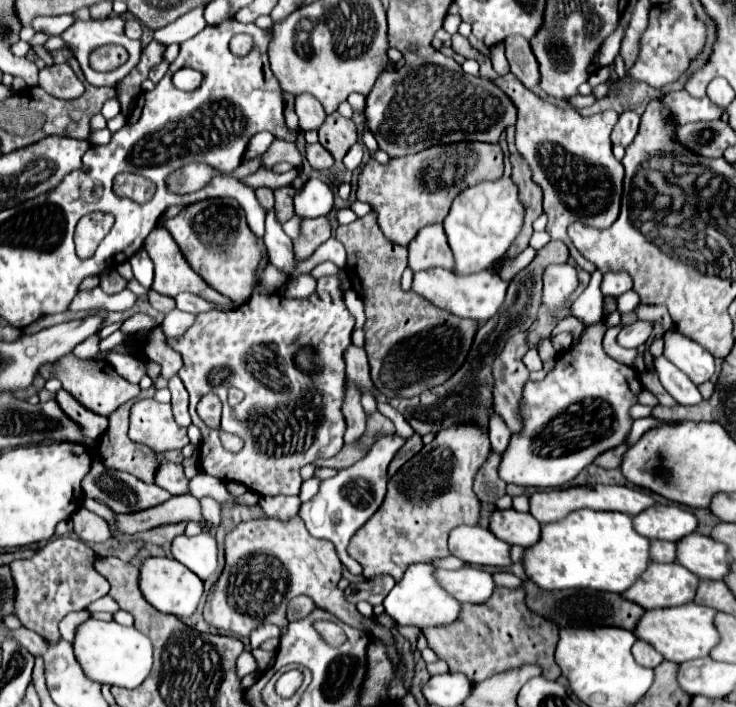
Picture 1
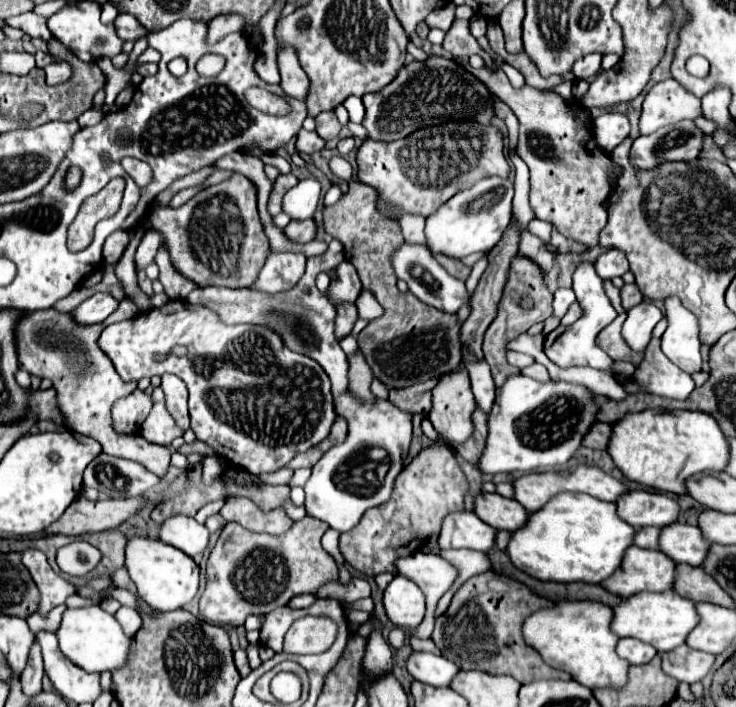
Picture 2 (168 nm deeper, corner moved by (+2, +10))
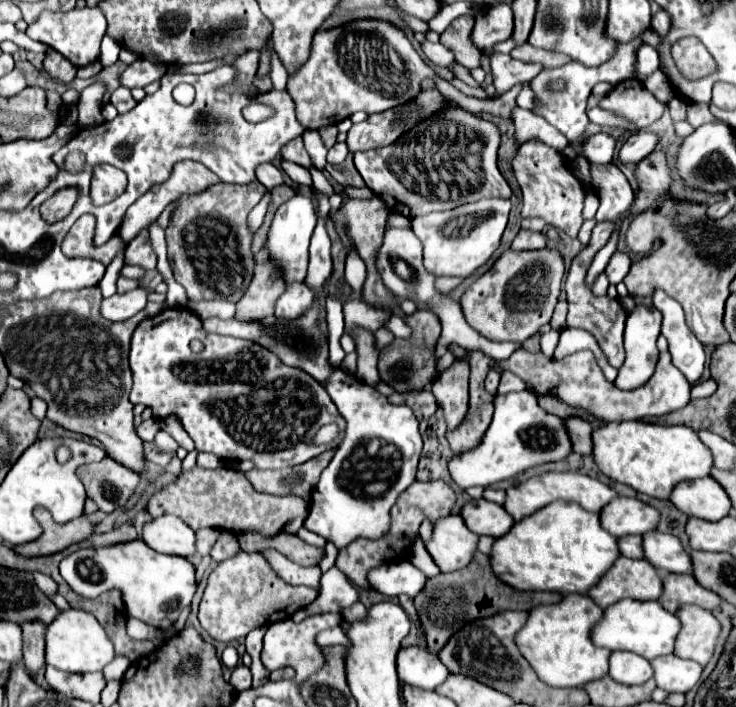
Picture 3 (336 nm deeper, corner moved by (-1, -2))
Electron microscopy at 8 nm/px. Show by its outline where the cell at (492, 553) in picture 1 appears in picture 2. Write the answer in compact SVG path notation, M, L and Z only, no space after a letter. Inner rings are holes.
M452 512L444 518L438 544L442 550L448 548L472 548L488 552L494 548L496 528L478 520L474 512Z

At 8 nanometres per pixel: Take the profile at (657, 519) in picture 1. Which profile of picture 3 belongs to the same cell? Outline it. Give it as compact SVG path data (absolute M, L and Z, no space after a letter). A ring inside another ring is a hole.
M617 496L599 512L599 520L609 534L621 538L655 530L659 524L659 512L637 498Z

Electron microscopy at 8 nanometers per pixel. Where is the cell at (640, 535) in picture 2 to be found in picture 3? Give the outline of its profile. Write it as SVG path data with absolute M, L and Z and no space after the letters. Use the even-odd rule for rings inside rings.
M623 536L619 538L621 544L621 554L627 558L643 558L643 548L641 548L641 536Z

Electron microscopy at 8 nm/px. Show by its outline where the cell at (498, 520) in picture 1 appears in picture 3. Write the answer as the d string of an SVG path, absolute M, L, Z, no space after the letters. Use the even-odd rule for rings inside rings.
M485 498L469 500L461 508L461 518L465 520L465 526L475 534L487 534L487 536L503 536L511 530L515 520L505 512L503 506L493 504Z

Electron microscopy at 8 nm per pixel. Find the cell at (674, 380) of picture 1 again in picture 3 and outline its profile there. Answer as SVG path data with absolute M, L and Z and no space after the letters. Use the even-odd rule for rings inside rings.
M517 348L507 360L497 362L497 368L509 370L509 372L521 376L521 380L525 380L525 384L527 384L527 392L533 392L535 396L553 394L559 400L565 400L565 404L569 404L573 408L581 408L601 422L641 420L645 416L669 414L673 410L687 406L689 390L691 390L691 384L673 366L667 348L659 354L655 374L643 386L639 386L635 390L627 390L627 392L619 390L613 382L609 382L603 376L597 360L593 360L593 354L589 350L575 352L573 356L567 356L565 360L553 360L553 358L543 356L543 352L533 354L525 348Z

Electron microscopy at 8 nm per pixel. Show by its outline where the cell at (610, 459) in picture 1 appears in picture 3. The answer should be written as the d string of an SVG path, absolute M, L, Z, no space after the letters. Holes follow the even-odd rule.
M571 416L571 418L565 418L565 428L569 432L569 440L573 440L573 452L579 452L579 454L593 452L591 422L587 422L585 418L579 418L579 416Z

